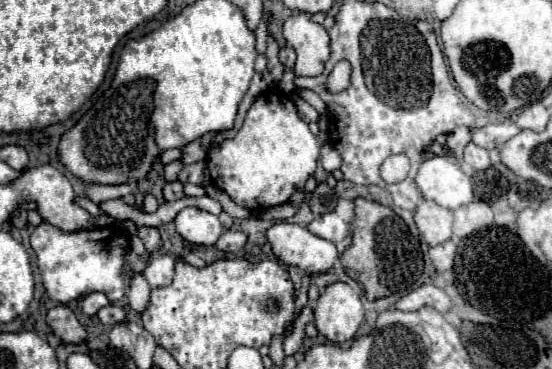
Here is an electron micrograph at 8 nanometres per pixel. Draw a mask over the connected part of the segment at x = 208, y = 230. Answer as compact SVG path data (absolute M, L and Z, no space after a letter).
M192 206L180 210L174 224L176 224L176 232L190 244L212 246L224 232L224 226L220 224L218 216Z

